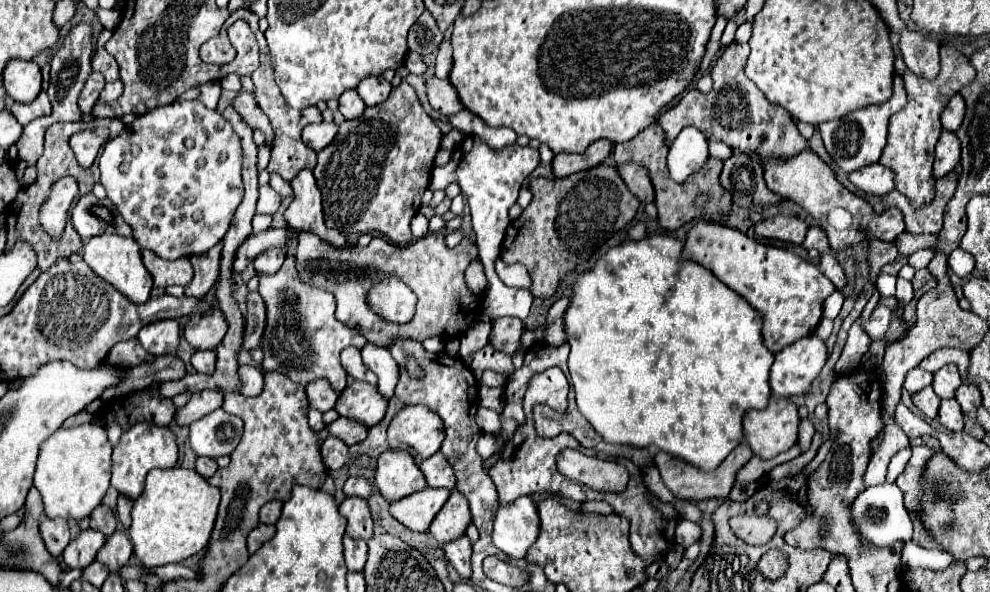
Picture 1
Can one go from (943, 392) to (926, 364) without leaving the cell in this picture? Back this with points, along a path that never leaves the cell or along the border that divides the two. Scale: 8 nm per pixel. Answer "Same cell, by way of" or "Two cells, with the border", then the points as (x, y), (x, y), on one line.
Two cells, with the border (933, 375), (938, 370), (940, 370), (940, 368), (943, 368), (948, 364), (955, 364), (958, 367), (959, 373), (961, 374), (963, 383)

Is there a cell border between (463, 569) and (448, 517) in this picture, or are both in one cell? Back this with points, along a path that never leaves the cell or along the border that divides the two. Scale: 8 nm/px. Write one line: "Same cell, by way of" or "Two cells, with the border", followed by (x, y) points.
Two cells, with the border (439, 545), (445, 544), (446, 542), (451, 542), (452, 540), (457, 540), (458, 538), (461, 538), (465, 535)

